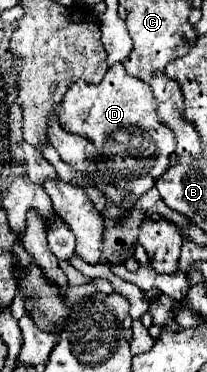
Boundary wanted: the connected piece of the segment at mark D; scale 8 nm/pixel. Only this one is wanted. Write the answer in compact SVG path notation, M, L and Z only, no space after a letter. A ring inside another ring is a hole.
M118 62L110 66L100 84L74 82L58 108L58 120L68 132L88 138L102 160L122 160L122 166L98 166L106 184L130 190L130 200L148 192L154 182L166 172L170 156L176 150L172 130L158 120L156 100L152 90L142 80L128 76L124 66Z

